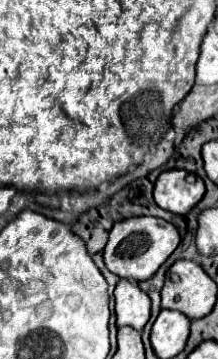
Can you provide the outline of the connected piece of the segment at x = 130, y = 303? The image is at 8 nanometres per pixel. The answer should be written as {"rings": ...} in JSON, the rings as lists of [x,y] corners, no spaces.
{"rings":[[[121,279],[115,287],[115,317],[117,327],[133,327],[141,331],[149,321],[151,301],[147,293],[143,293],[137,283]]]}

